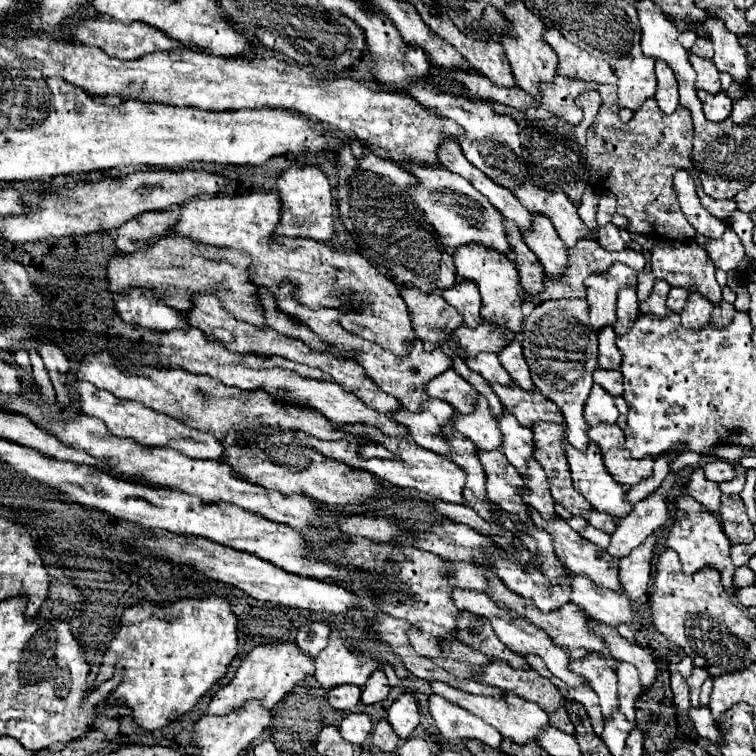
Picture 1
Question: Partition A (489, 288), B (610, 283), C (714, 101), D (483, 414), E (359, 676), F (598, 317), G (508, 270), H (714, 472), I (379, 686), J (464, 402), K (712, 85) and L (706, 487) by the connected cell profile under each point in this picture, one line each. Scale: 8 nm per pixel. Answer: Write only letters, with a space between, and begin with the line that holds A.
A G
B F
C
D
E
H
I
J
K
L

